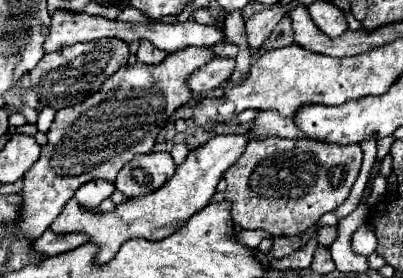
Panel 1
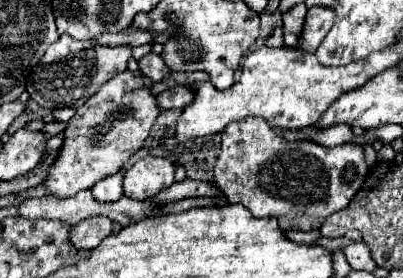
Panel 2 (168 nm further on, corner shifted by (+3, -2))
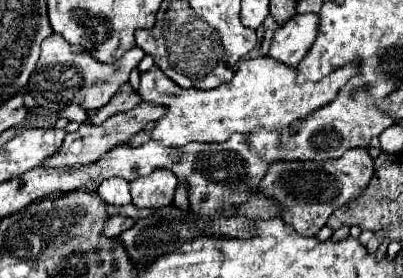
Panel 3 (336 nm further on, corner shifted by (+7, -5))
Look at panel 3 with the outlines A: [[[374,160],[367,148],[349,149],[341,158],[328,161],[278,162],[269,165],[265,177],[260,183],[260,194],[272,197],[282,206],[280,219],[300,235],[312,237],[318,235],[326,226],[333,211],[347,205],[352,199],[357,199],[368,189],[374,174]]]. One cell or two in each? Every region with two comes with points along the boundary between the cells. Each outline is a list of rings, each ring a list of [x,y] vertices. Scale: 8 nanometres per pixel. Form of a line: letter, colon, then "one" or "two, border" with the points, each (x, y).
A: one

